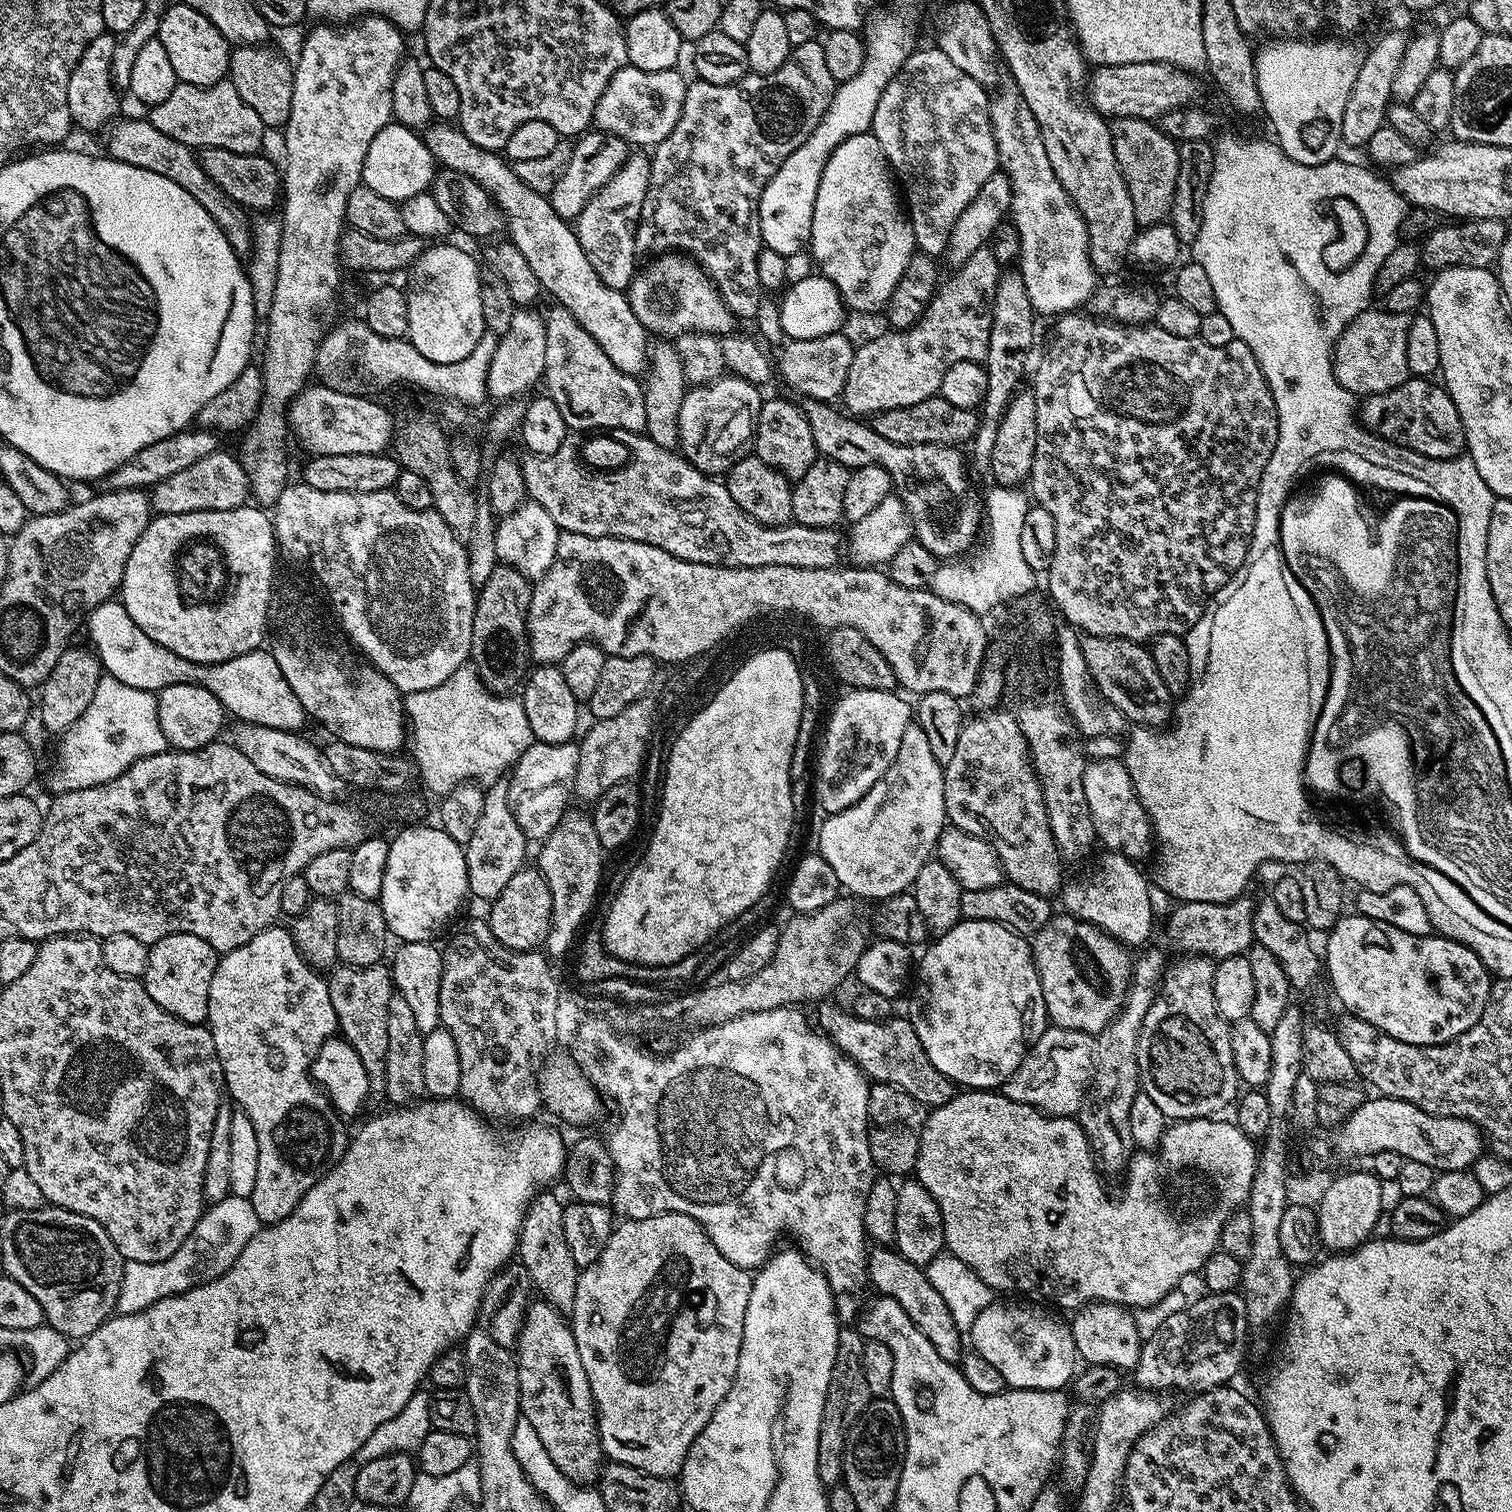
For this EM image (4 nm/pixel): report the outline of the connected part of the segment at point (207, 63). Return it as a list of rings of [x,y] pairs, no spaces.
[[[176,2],[173,8],[172,5],[165,7],[158,39],[162,46],[166,46],[166,54],[174,66],[174,74],[179,83],[205,88],[214,86],[219,80],[227,77],[229,42],[222,38],[222,34],[218,34],[218,26],[214,26],[210,18],[198,14],[198,10],[182,2]]]

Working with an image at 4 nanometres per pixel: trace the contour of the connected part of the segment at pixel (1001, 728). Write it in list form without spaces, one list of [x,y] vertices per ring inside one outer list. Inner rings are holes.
[[[988,710],[967,721],[958,734],[958,747],[950,762],[944,765],[944,805],[946,820],[953,828],[983,836],[998,854],[1007,883],[1022,886],[1030,894],[1051,897],[1062,887],[1060,864],[1062,857],[1056,849],[1054,834],[1046,814],[1046,802],[1042,798],[1042,786],[1032,768],[1028,755],[1028,743],[1020,729],[1019,719],[1008,712]]]

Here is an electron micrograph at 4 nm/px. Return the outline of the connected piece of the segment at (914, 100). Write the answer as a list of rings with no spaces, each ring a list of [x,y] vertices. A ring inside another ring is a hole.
[[[937,46],[923,48],[921,47],[919,50],[912,52],[910,58],[906,58],[902,70],[898,70],[898,74],[886,86],[886,90],[882,90],[882,98],[878,98],[878,110],[874,110],[874,122],[870,131],[873,136],[878,138],[878,142],[888,159],[888,165],[892,167],[895,179],[902,189],[902,196],[906,201],[906,215],[912,221],[917,249],[923,255],[940,258],[945,255],[948,239],[950,238],[950,230],[954,226],[954,222],[958,222],[958,214],[962,214],[962,210],[966,210],[966,206],[970,206],[970,202],[974,202],[974,197],[978,195],[978,190],[982,190],[982,186],[986,183],[986,178],[990,178],[997,172],[998,150],[994,142],[994,130],[990,126],[990,114],[988,113],[989,93],[982,85],[970,78],[970,75],[966,74],[965,71],[954,66],[954,63],[950,62],[949,58],[946,58],[946,54],[940,48]]]

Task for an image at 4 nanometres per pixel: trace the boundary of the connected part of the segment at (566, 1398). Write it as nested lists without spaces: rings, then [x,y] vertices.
[[[533,1299],[524,1315],[524,1325],[520,1327],[520,1336],[514,1345],[514,1355],[520,1383],[521,1416],[530,1420],[539,1441],[546,1446],[551,1461],[562,1470],[562,1474],[576,1484],[595,1485],[600,1479],[606,1457],[600,1445],[600,1431],[596,1425],[596,1399],[592,1397],[590,1378],[586,1378],[586,1369],[582,1367],[582,1354],[578,1354],[578,1342],[574,1342],[569,1317],[559,1312],[547,1300]]]

